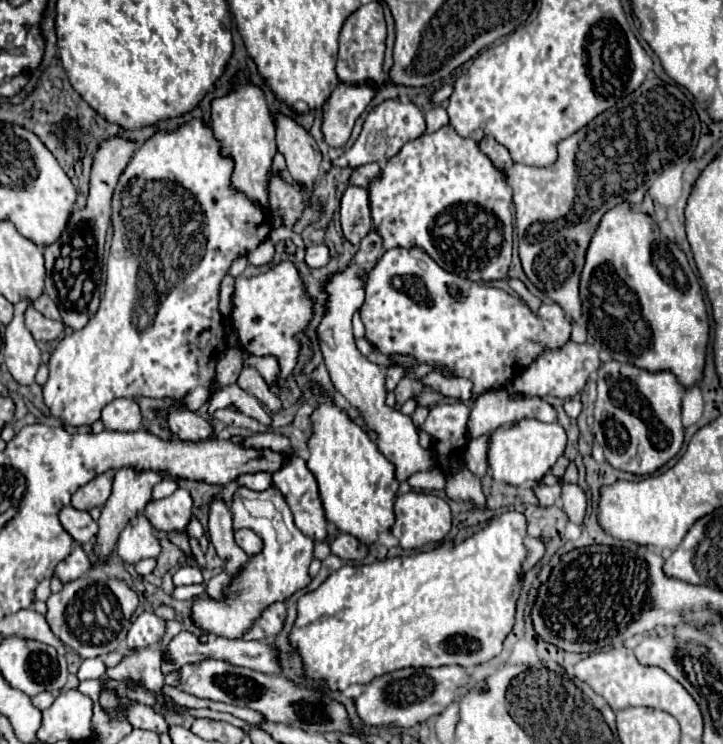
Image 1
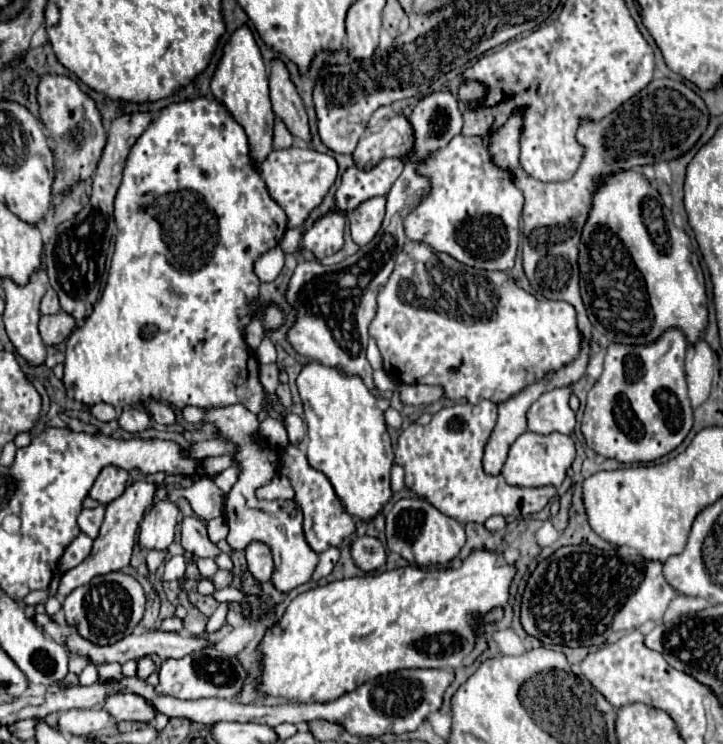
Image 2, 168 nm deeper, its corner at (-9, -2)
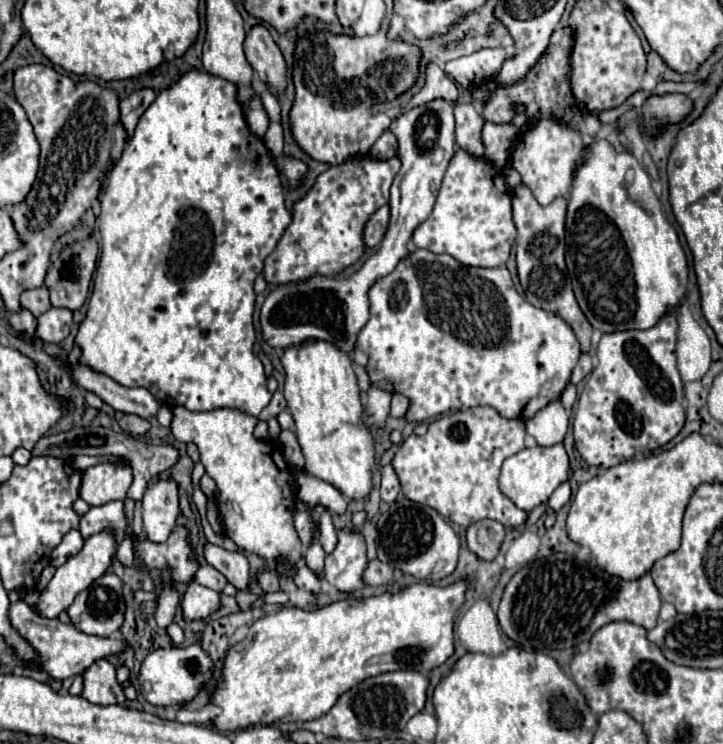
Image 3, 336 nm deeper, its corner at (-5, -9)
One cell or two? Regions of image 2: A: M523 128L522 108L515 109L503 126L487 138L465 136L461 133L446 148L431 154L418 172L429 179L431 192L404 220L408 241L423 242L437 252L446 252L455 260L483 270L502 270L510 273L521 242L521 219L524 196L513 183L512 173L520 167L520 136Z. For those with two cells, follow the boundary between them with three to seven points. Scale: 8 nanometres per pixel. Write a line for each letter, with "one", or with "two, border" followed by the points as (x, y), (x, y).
A: two, border (486, 138), (488, 152), (492, 161), (503, 169), (512, 172)

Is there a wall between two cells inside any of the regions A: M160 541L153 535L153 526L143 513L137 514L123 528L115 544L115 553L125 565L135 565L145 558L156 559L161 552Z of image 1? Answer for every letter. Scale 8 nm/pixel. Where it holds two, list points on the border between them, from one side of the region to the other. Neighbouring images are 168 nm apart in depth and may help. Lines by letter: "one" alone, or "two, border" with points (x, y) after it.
A: one

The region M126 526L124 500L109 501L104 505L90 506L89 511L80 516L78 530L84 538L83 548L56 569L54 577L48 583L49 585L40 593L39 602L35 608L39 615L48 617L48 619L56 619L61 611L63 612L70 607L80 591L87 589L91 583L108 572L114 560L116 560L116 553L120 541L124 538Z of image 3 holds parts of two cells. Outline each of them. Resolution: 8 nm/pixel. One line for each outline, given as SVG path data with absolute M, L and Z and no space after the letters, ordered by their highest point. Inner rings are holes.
M124 500L109 501L104 505L90 506L85 515L80 516L78 526L84 540L99 534L103 529L110 528L118 542L124 538L127 520L124 512Z
M110 528L103 529L99 534L92 535L84 540L81 551L56 569L54 577L48 583L49 585L40 593L39 602L35 608L39 615L48 617L48 619L56 619L61 611L67 610L80 591L87 589L91 583L108 572L114 560L116 560L119 545L120 542L115 538L115 534Z

